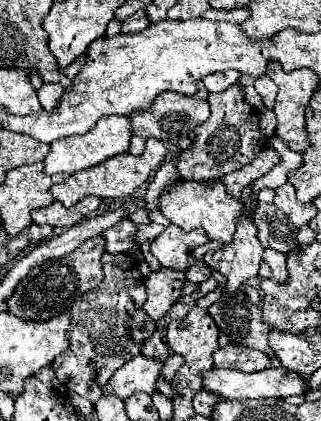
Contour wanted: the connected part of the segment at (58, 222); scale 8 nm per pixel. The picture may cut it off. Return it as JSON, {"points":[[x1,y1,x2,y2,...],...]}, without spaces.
{"points":[[84,197,80,203,76,203,74,207,68,207,68,209,62,203,54,201,52,205,48,205,44,209,32,211,32,221,38,225,50,225,54,229,68,229,74,223,88,217,92,211,96,211,100,201,102,201,100,197]]}

